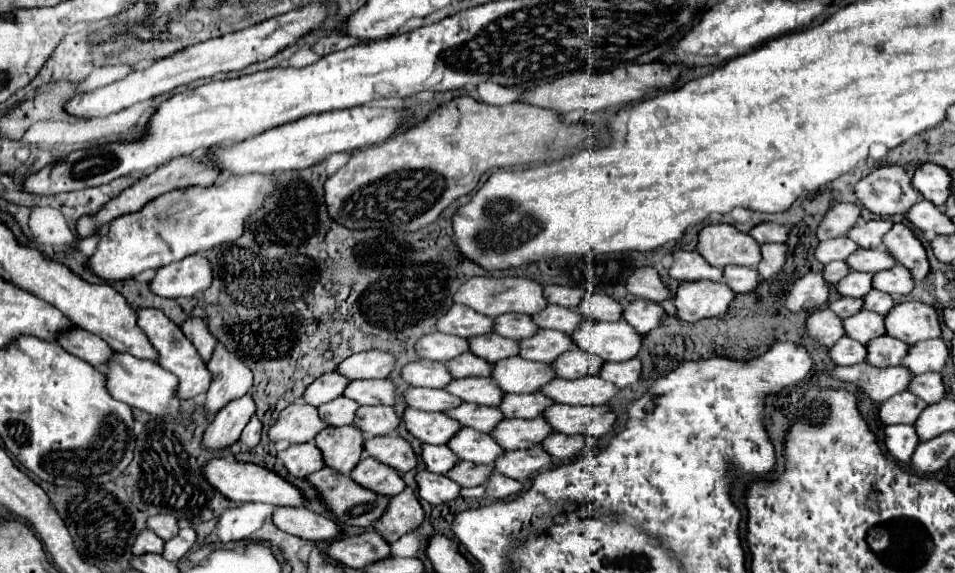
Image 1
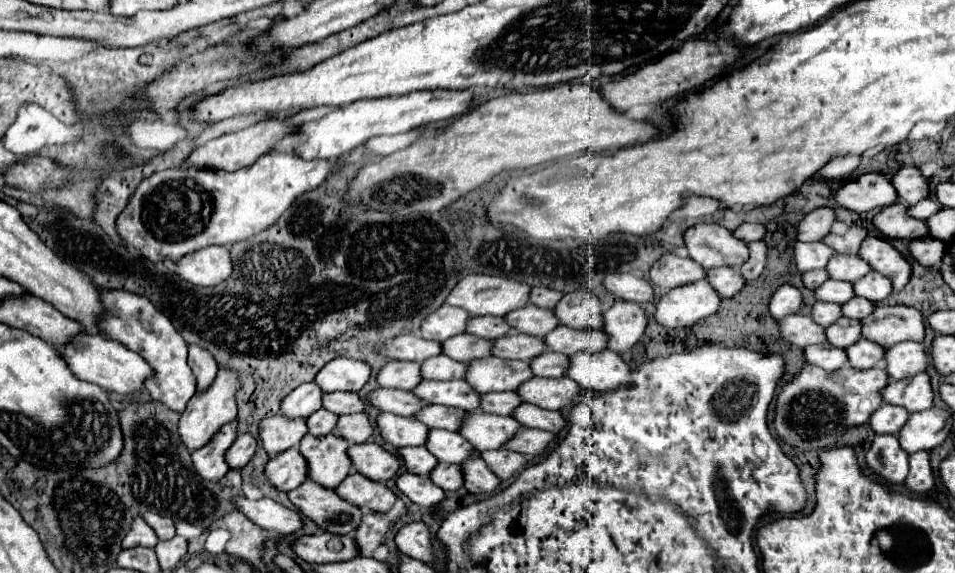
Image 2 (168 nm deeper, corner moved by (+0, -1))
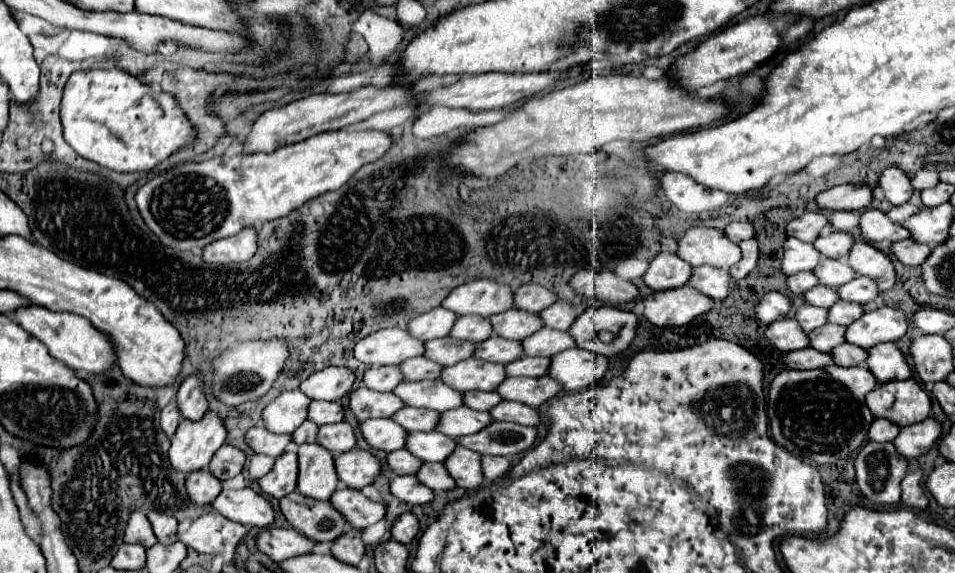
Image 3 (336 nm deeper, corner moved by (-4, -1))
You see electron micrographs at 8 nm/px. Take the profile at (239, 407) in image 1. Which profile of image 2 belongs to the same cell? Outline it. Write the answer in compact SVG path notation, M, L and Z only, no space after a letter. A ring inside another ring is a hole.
M236 421L224 425L212 443L204 445L200 451L192 453L192 463L196 473L206 481L218 481L228 473L228 465L224 463L224 451L236 439Z

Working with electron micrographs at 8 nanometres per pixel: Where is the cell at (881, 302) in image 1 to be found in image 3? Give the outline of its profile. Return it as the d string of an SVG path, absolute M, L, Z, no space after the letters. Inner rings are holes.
M838 301L830 313L828 313L828 323L836 323L836 325L850 325L856 319L860 319L860 315L864 315L864 309L860 303L848 303L848 301Z

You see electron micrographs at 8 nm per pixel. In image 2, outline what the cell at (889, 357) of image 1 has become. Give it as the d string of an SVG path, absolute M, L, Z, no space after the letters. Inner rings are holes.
M866 339L856 341L852 347L846 347L844 351L846 351L848 363L854 369L872 369L872 367L882 365L884 361L884 347Z

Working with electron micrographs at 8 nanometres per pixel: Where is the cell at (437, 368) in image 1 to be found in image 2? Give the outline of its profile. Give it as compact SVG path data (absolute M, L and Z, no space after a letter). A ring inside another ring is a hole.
M388 361L380 373L376 375L376 381L380 387L392 387L392 389L412 389L416 383L420 383L420 365L416 363L404 363L404 361Z

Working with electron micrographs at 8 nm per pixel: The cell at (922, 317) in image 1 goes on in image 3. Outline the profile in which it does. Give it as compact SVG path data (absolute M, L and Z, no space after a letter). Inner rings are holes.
M880 307L870 313L864 313L856 323L846 331L846 341L858 347L874 347L878 343L898 341L908 331L908 317L902 309Z

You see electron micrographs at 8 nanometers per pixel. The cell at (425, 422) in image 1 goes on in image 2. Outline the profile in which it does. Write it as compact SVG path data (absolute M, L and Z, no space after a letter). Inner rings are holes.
M380 413L376 427L380 429L382 439L394 447L424 445L424 439L428 435L428 427L422 423L416 423L412 417L400 417L392 413Z

